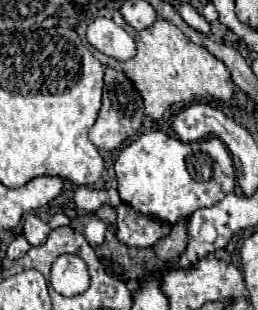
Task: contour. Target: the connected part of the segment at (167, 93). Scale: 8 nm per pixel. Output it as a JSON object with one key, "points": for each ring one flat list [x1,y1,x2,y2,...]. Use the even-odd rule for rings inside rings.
{"points":[[158,18,150,28,140,30,134,40,138,52,130,62,116,62,108,58,106,64,122,70,132,80,134,88,144,100,144,112,152,120,162,118,162,112,176,102,190,102,198,96,212,96,218,100,228,100,232,96,234,82,226,66,206,48,194,44,174,24]]}

